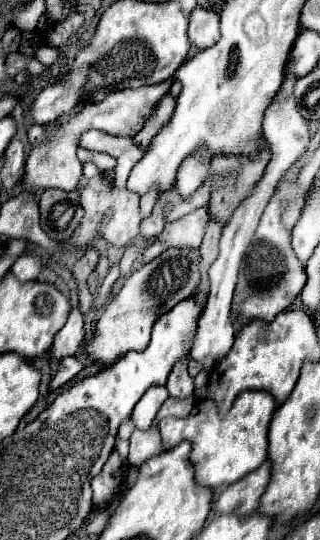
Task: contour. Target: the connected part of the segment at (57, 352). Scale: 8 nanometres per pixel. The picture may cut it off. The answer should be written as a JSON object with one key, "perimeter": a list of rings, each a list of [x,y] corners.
{"perimeter":[[[73,306],[69,312],[69,318],[65,326],[59,330],[55,336],[55,344],[51,348],[53,358],[65,358],[65,356],[75,356],[77,350],[83,346],[83,316],[79,312],[79,306]]]}

